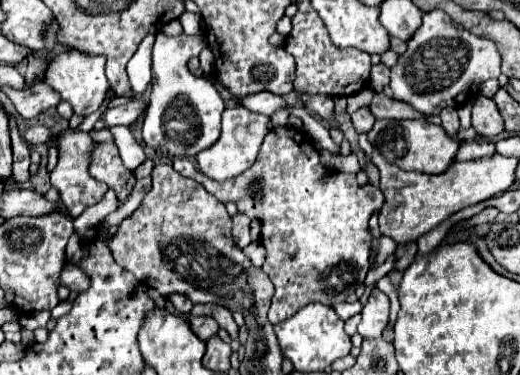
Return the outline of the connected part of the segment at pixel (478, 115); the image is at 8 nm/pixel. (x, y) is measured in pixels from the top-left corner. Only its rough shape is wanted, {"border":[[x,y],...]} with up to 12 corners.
{"border":[[475,97],[471,119],[481,137],[503,131],[503,119],[489,97]]}

